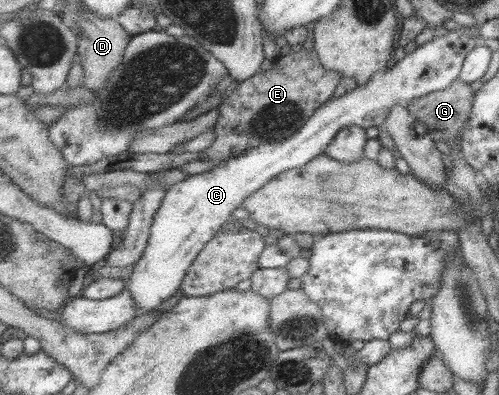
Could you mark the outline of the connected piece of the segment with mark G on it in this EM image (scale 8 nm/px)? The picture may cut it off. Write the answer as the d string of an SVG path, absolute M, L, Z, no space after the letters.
M457 78L445 90L427 93L406 106L413 118L427 124L431 138L447 143L447 140L453 140L453 136L461 135L473 94L469 84Z

